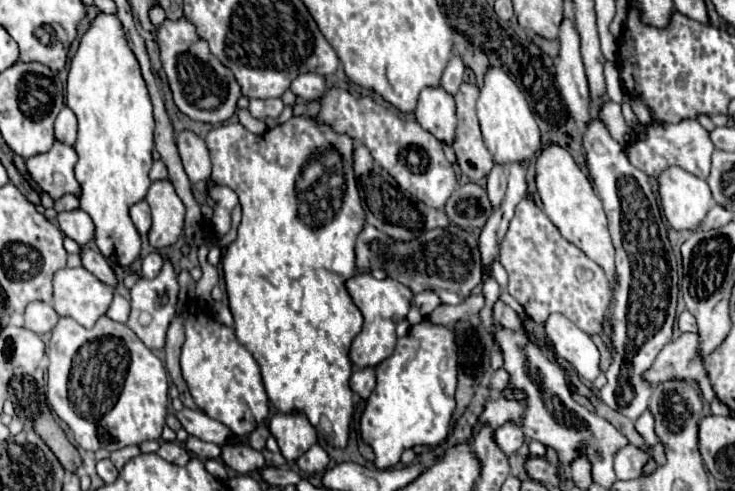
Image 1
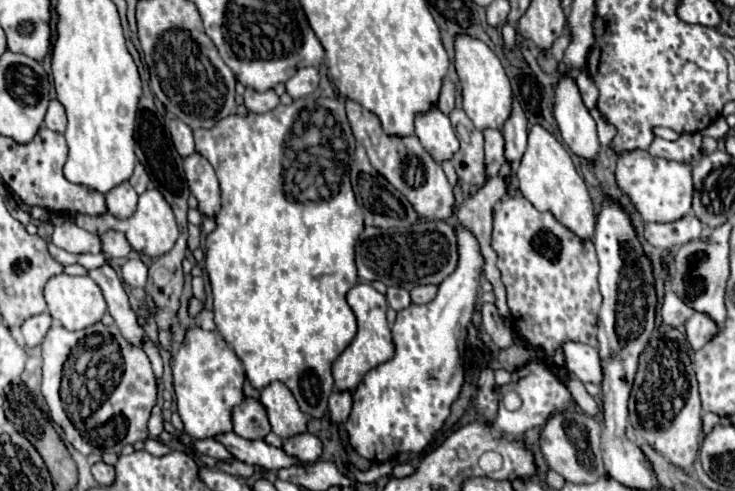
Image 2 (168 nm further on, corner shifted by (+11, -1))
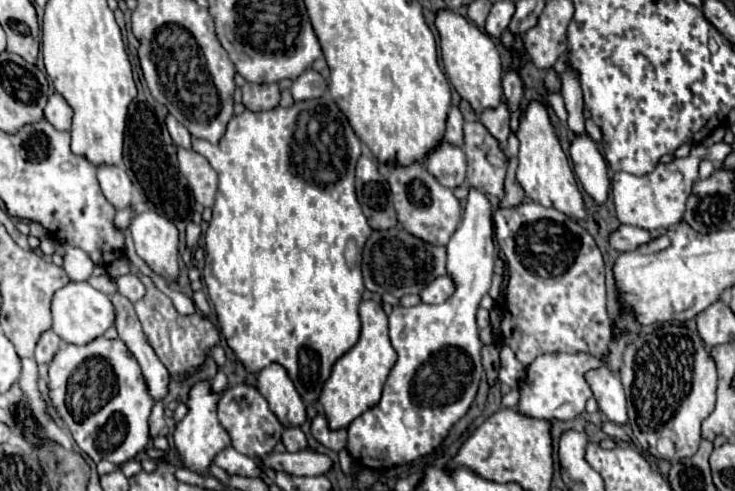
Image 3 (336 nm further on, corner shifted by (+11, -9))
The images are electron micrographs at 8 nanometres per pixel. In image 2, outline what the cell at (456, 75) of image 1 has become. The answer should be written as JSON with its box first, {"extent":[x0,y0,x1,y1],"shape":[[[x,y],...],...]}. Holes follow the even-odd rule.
{"extent":[438,78,454,116],"shape":[[[444,78],[444,84],[442,84],[442,92],[440,92],[440,98],[438,98],[438,108],[448,116],[452,110],[454,110],[454,84]]]}

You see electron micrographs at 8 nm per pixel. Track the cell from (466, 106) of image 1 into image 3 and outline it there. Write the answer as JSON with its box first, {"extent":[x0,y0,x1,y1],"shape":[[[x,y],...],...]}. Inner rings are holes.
{"extent":[464,122,508,198],"shape":[[[464,122],[464,154],[468,160],[466,184],[484,194],[500,198],[504,194],[504,174],[508,156],[500,152],[496,140],[480,122]]]}

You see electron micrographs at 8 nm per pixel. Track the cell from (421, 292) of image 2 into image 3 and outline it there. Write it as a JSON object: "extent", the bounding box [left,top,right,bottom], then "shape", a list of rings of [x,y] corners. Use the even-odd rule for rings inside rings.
{"extent":[420,276,454,304],"shape":[[[448,276],[444,278],[436,278],[436,282],[428,284],[422,292],[420,292],[420,298],[424,304],[442,304],[444,300],[448,300],[454,292],[454,286],[452,286],[452,280]]]}

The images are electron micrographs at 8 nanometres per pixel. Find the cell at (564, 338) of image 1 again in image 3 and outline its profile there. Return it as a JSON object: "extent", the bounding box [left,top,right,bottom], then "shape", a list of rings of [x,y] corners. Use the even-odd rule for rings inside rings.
{"extent":[584,366,626,424],"shape":[[[608,366],[588,370],[584,378],[590,384],[598,408],[604,412],[604,416],[616,424],[626,424],[626,396],[620,378]]]}

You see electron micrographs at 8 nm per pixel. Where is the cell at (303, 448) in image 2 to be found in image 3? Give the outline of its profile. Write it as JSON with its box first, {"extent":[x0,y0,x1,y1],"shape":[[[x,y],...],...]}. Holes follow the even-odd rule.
{"extent":[282,428,308,452],"shape":[[[288,428],[288,430],[284,430],[282,442],[284,442],[288,452],[300,452],[300,450],[308,448],[306,436],[304,436],[304,432],[300,428]]]}

